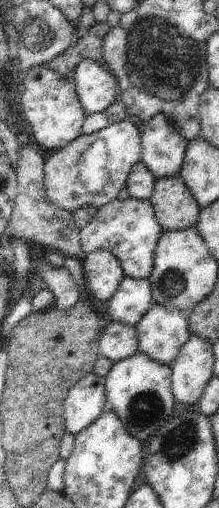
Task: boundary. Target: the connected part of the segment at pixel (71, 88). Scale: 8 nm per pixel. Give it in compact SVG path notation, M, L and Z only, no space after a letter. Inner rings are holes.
M39 64L30 67L18 80L21 84L22 97L19 99L22 111L32 127L36 147L60 150L84 133L87 116L78 98L73 79L65 78L46 64Z

